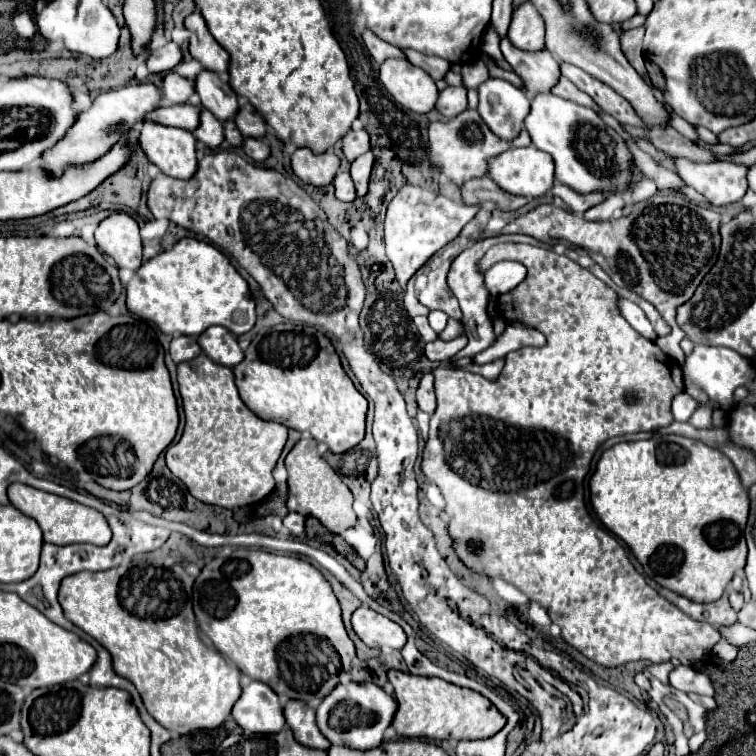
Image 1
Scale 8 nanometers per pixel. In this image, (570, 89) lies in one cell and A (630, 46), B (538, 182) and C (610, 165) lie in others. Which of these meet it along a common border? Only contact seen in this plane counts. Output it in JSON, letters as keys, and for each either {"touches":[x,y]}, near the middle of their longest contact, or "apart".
{"A":"apart","B":"apart","C":{"touches":[574,102]}}

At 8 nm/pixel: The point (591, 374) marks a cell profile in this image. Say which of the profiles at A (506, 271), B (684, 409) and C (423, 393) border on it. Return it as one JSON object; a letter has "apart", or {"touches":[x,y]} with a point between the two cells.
{"A":{"touches":[520,282]},"B":{"touches":[671,403]},"C":{"touches":[434,393]}}

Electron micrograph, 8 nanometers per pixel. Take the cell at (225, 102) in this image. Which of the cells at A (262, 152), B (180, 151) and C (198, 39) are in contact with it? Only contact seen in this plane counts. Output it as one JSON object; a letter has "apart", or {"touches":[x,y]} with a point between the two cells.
{"A":"apart","B":"apart","C":{"touches":[211,70]}}

